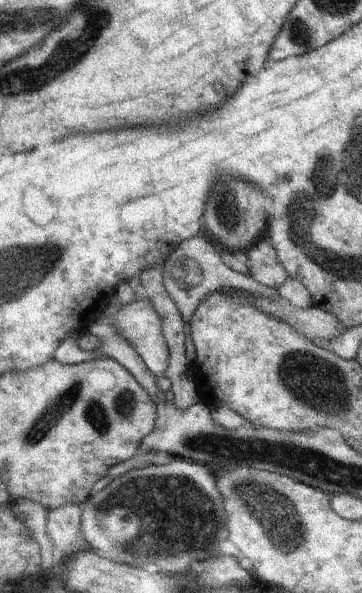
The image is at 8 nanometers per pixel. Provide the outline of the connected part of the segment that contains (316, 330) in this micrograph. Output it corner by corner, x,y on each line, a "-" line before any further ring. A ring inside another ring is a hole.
259,296
252,297
263,312
276,316
279,321
287,321
295,330
318,345
330,347
331,339
346,329
335,315
323,308
314,305
299,308
282,297
273,302

